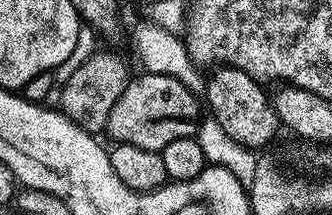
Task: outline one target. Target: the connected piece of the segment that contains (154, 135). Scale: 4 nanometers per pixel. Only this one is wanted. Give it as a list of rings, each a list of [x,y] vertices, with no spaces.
[[[147,72],[141,73],[141,75],[141,78],[133,77],[129,81],[128,87],[122,92],[122,96],[118,98],[118,104],[114,104],[114,108],[110,112],[107,133],[109,135],[113,134],[117,143],[134,144],[138,148],[146,148],[157,152],[162,148],[166,148],[166,144],[170,144],[170,140],[193,137],[202,125],[202,117],[200,118],[202,102],[198,95],[190,88],[186,88],[186,84],[182,84],[170,76]]]

